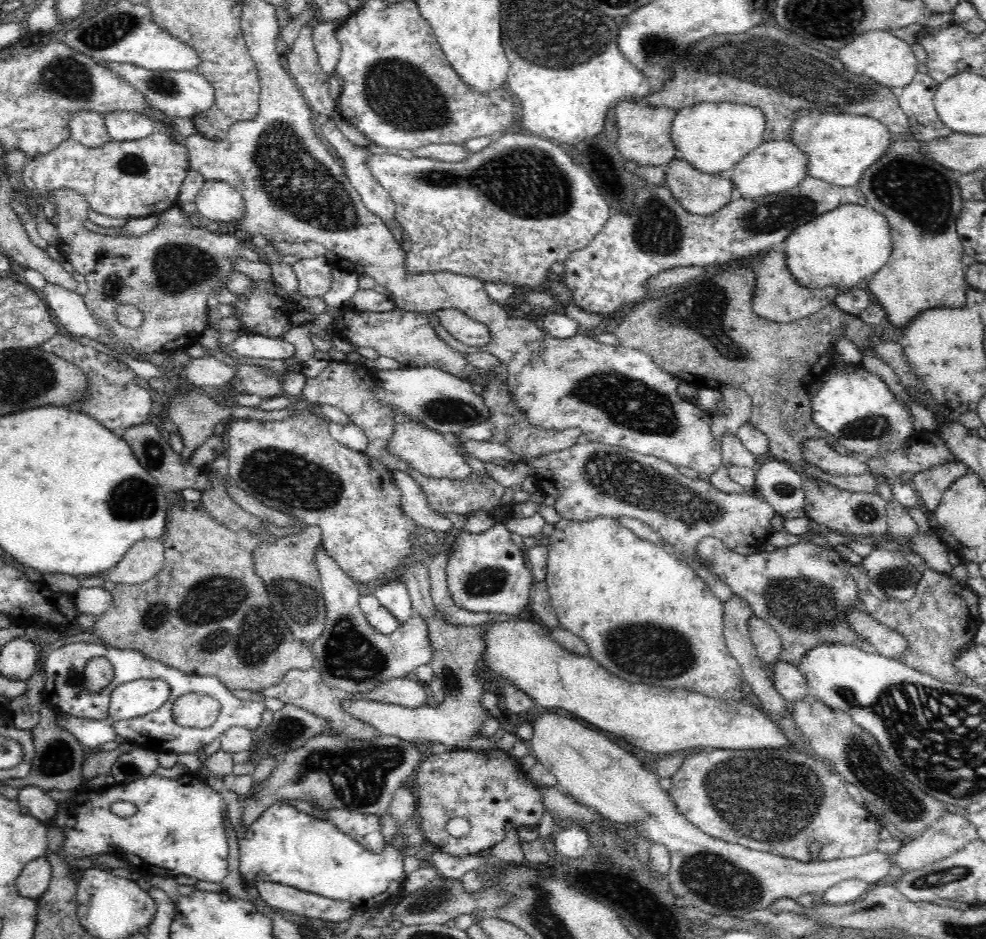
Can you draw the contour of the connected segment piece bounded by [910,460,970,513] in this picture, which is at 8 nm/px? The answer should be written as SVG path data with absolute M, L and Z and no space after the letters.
M954 460L954 462L944 462L934 468L926 468L918 474L910 476L916 486L916 492L919 499L925 506L925 510L933 512L942 500L946 490L964 474L970 470L963 462Z

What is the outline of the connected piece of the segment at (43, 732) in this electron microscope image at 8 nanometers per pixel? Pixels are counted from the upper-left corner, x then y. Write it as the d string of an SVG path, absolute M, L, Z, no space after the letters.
M45 700L39 710L40 722L31 730L35 753L29 773L21 779L8 779L6 785L21 789L26 785L36 785L45 791L71 790L77 792L83 781L82 765L87 749L73 734L56 724L57 710Z

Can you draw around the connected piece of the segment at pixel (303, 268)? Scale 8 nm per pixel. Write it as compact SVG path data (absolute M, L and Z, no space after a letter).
M329 255L300 259L292 267L299 282L299 293L306 298L323 298L330 290L333 261Z

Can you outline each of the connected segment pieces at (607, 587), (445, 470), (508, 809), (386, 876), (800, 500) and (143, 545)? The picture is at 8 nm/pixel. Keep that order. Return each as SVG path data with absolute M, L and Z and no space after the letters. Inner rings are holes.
M613 517L596 518L592 521L570 521L561 519L554 524L554 531L548 537L550 544L547 546L549 556L547 559L546 583L550 593L549 602L552 604L559 625L569 630L572 634L578 635L588 645L589 655L597 661L608 672L620 676L628 682L642 682L650 686L663 686L664 688L685 688L696 693L705 694L708 697L725 698L731 692L739 689L742 683L742 669L734 657L731 656L724 636L724 601L714 596L708 584L699 578L694 569L680 558L678 553L662 548L648 540L639 538L623 526L618 519Z
M395 412L396 430L388 442L390 453L402 461L406 461L410 467L416 469L424 476L432 478L451 478L452 480L464 480L472 474L472 468L462 455L458 454L449 437L430 430L417 422L412 422L403 415L403 412Z
M469 750L425 753L413 775L423 837L452 856L472 856L502 842L506 824L516 830L538 826L544 814L544 799L529 778L525 778L526 774L519 759L509 754L501 758L486 757L484 753ZM456 816L466 818L471 826L467 835L461 838L455 838L446 829L448 820Z
M288 804L268 807L243 838L238 840L239 868L245 886L268 881L293 886L332 900L350 901L358 909L374 910L401 894L407 876L403 860L406 853L392 845L382 852L370 852L353 838L323 819L298 811Z
M769 458L756 471L753 492L768 501L774 510L784 515L805 506L804 475L788 463Z
M164 537L157 540L145 538L136 542L115 568L108 570L108 580L116 585L143 584L157 576L164 567L164 562Z

